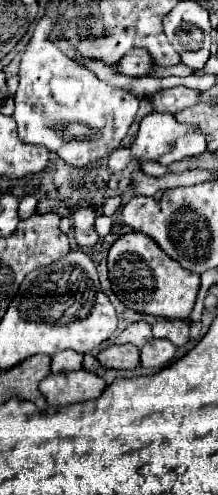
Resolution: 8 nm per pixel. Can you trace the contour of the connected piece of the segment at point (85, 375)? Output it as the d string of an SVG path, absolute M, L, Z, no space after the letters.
M88 370L50 374L40 382L40 392L50 406L68 406L96 400L104 392L104 388L106 382Z

